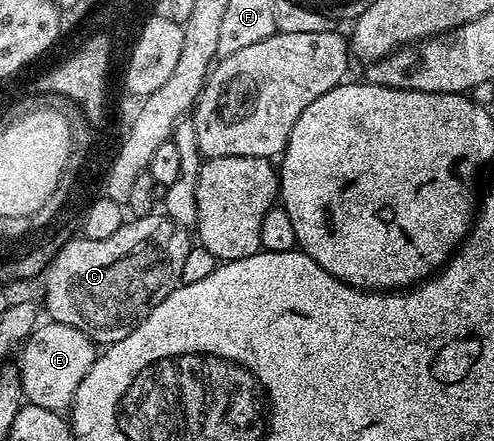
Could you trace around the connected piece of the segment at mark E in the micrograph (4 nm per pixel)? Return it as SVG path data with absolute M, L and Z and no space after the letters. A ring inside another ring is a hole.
M44 320L22 343L19 354L18 365L25 399L38 408L64 412L71 407L78 384L82 384L86 372L90 372L96 363L98 346L90 336L86 336L86 332L70 328L70 324Z

